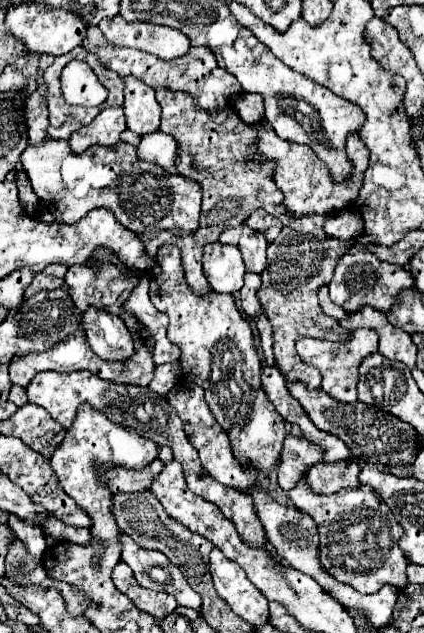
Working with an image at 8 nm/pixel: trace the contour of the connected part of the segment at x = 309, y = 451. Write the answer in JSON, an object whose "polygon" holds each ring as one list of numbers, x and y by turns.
{"polygon":[[287,434,277,467,277,478,281,488,291,490,301,478,301,474,307,472,317,462,321,462,321,450,315,444,311,444,302,436]]}

